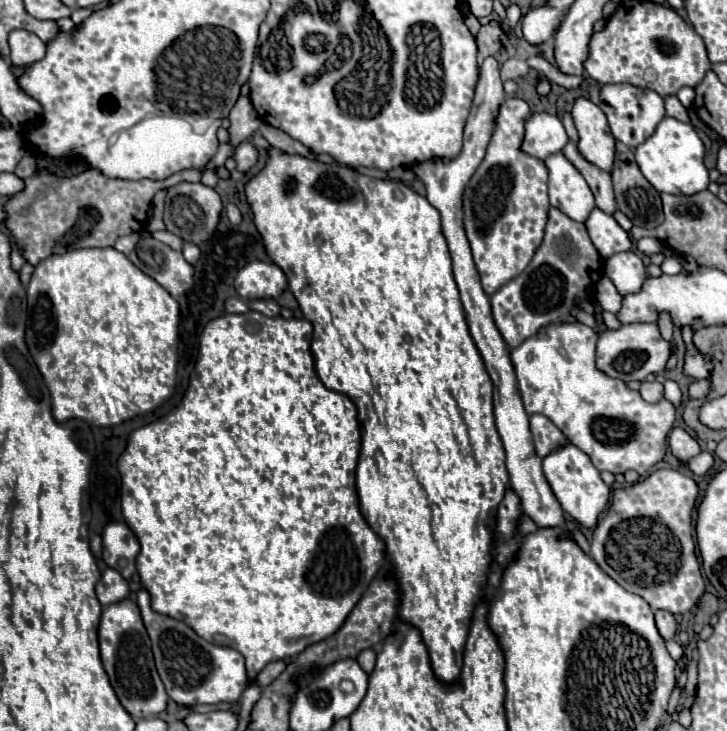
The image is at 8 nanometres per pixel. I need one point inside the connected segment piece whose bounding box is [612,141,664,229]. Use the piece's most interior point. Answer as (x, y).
(636, 198)

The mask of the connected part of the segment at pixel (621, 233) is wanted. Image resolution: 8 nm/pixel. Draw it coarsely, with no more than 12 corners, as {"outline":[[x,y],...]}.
{"outline":[[594,207],[584,225],[602,259],[632,247],[612,215]]}

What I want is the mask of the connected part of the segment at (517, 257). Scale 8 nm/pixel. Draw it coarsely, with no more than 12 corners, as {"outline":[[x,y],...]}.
{"outline":[[528,103],[500,105],[462,195],[486,295],[526,269],[548,169],[520,151]]}

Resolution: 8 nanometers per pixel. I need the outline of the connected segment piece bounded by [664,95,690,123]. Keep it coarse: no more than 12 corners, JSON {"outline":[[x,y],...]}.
{"outline":[[668,95],[666,115],[674,119],[690,121],[686,107],[676,95]]}

